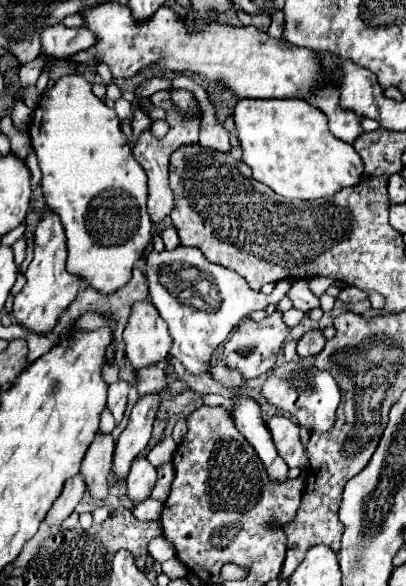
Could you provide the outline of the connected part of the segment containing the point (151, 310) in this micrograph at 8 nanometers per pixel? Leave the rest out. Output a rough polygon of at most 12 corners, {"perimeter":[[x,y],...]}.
{"perimeter":[[151,301],[133,305],[123,331],[133,371],[169,355],[167,323]]}

